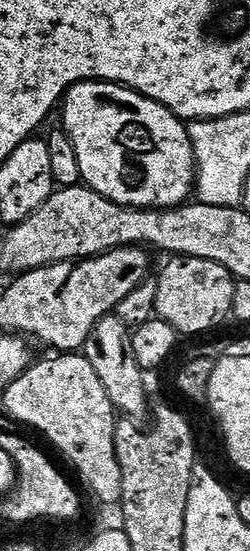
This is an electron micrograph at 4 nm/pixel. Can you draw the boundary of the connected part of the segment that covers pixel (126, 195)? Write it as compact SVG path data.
M85 80L81 84L75 84L69 89L67 95L61 101L61 128L67 133L73 142L73 150L77 150L77 162L81 165L82 183L92 188L97 194L101 194L106 200L120 204L123 208L138 208L140 210L166 210L180 207L192 199L195 190L195 151L191 145L191 135L187 132L187 124L174 116L165 106L161 106L148 96L143 96L131 88L125 88L121 84L109 84L105 80Z

